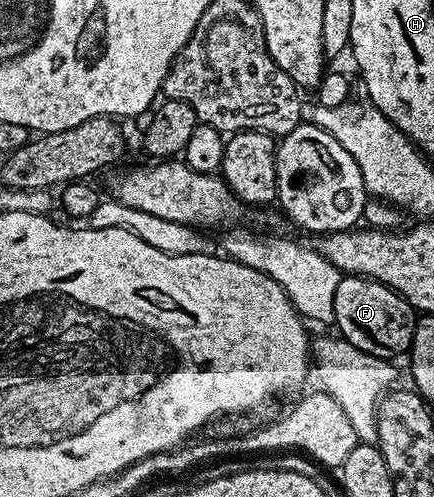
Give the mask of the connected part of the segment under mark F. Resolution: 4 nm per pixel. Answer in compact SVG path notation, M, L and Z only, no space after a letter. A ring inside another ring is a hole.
M344 275L334 285L334 315L339 336L348 340L354 347L370 355L396 359L399 353L407 354L414 335L417 314L412 305L400 293L395 293L388 285L359 275Z

